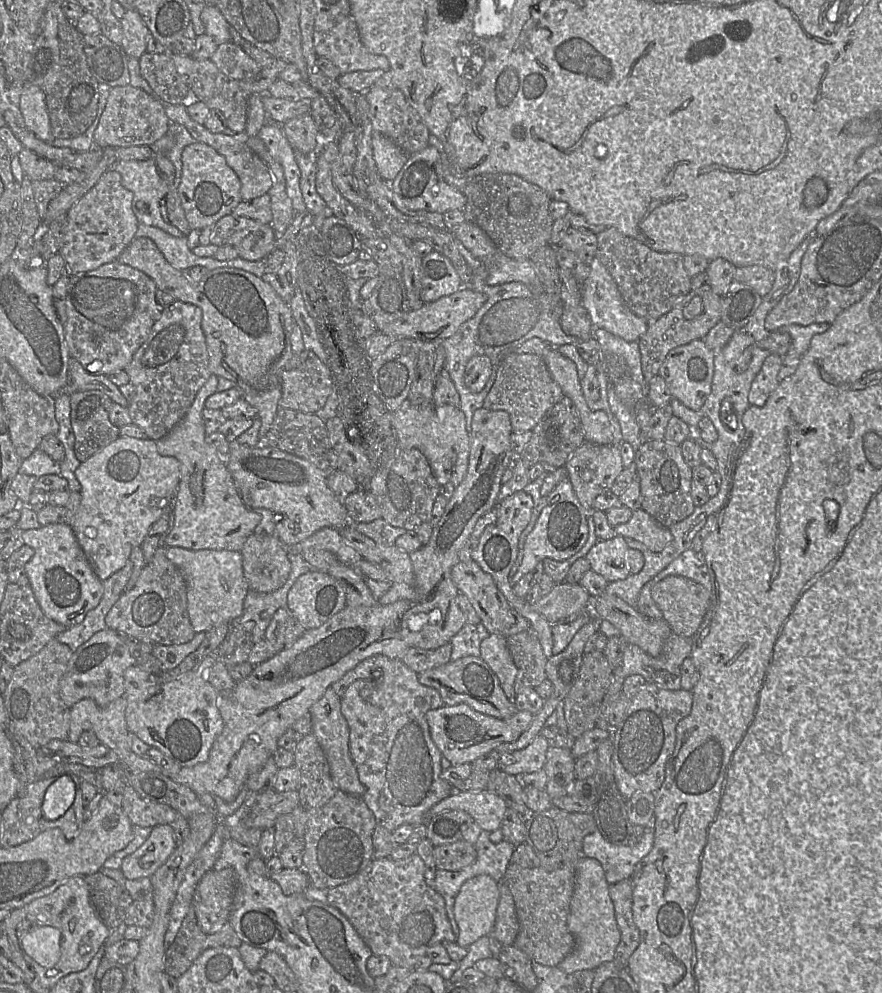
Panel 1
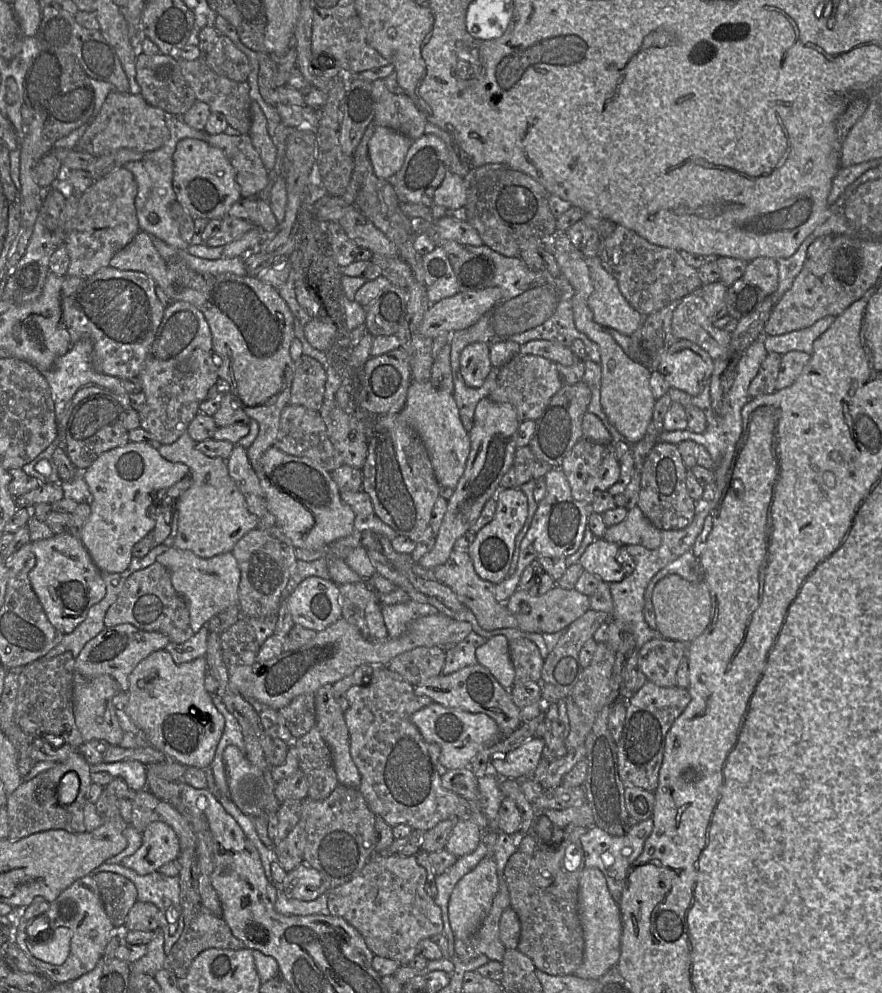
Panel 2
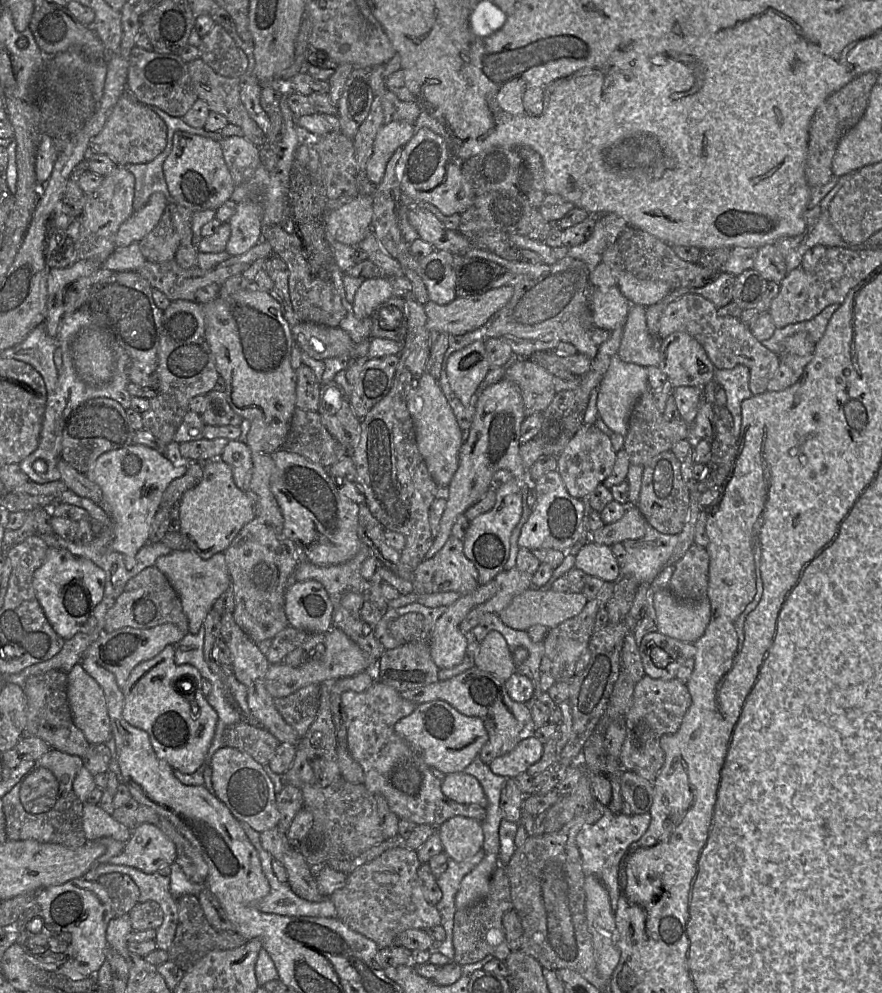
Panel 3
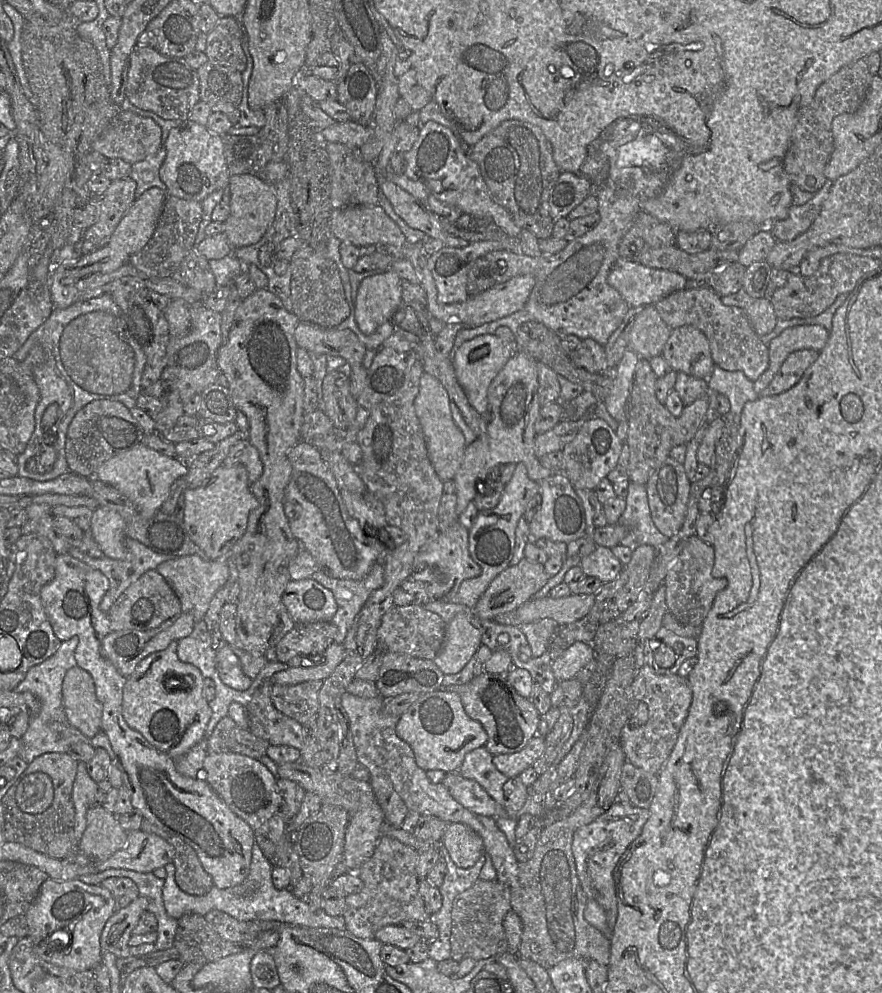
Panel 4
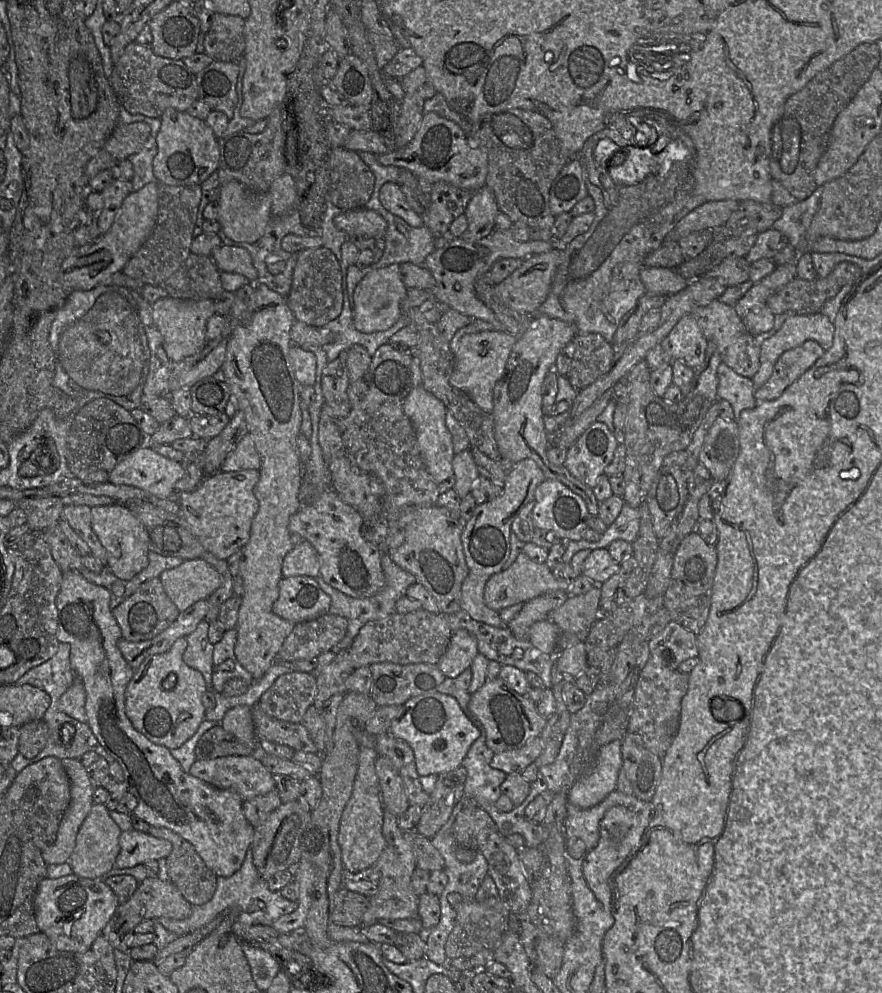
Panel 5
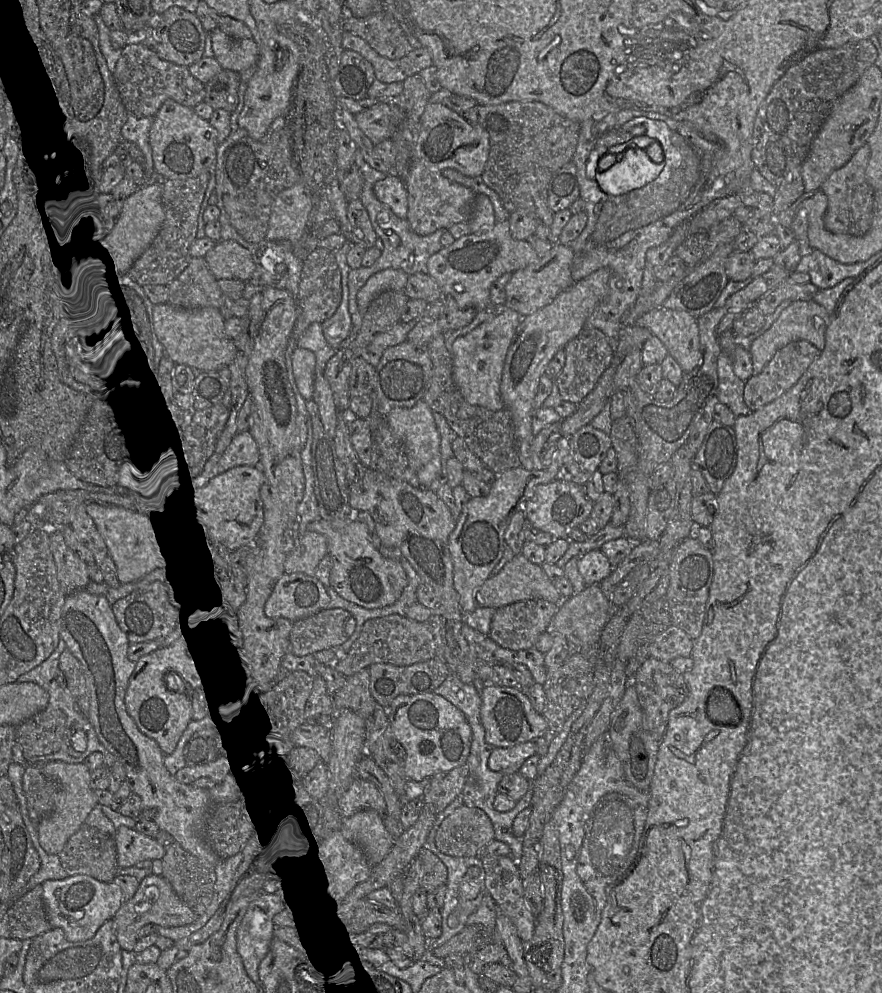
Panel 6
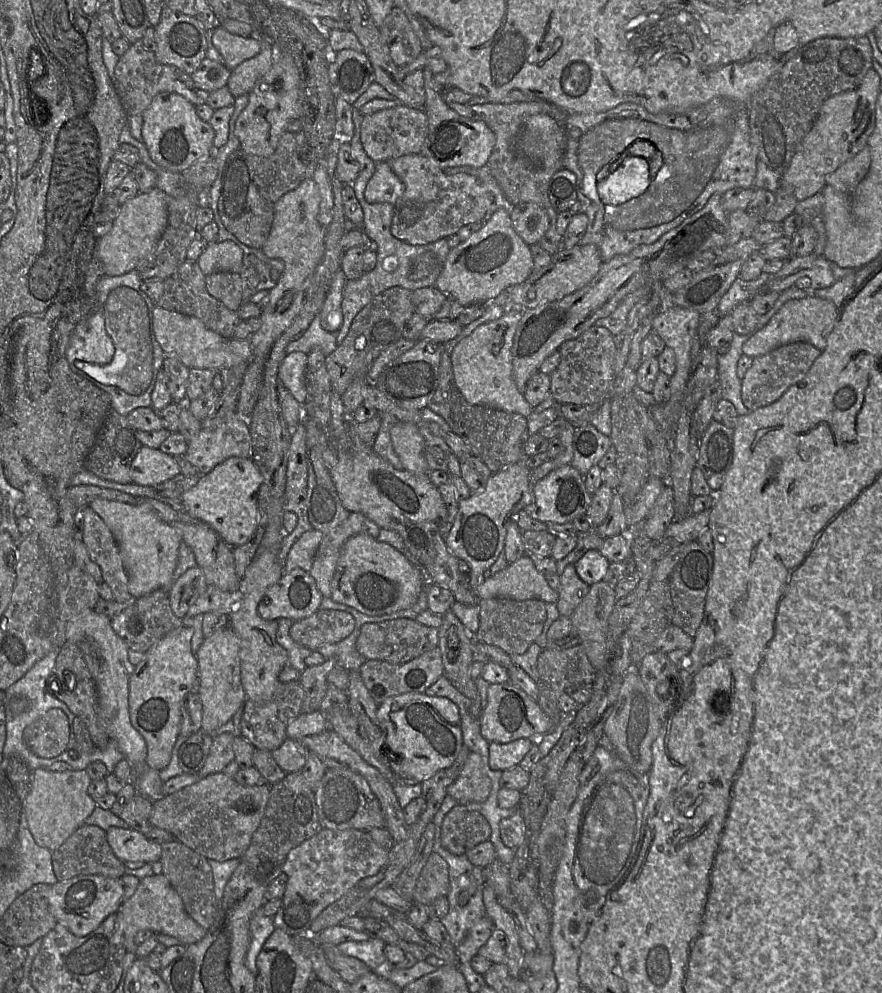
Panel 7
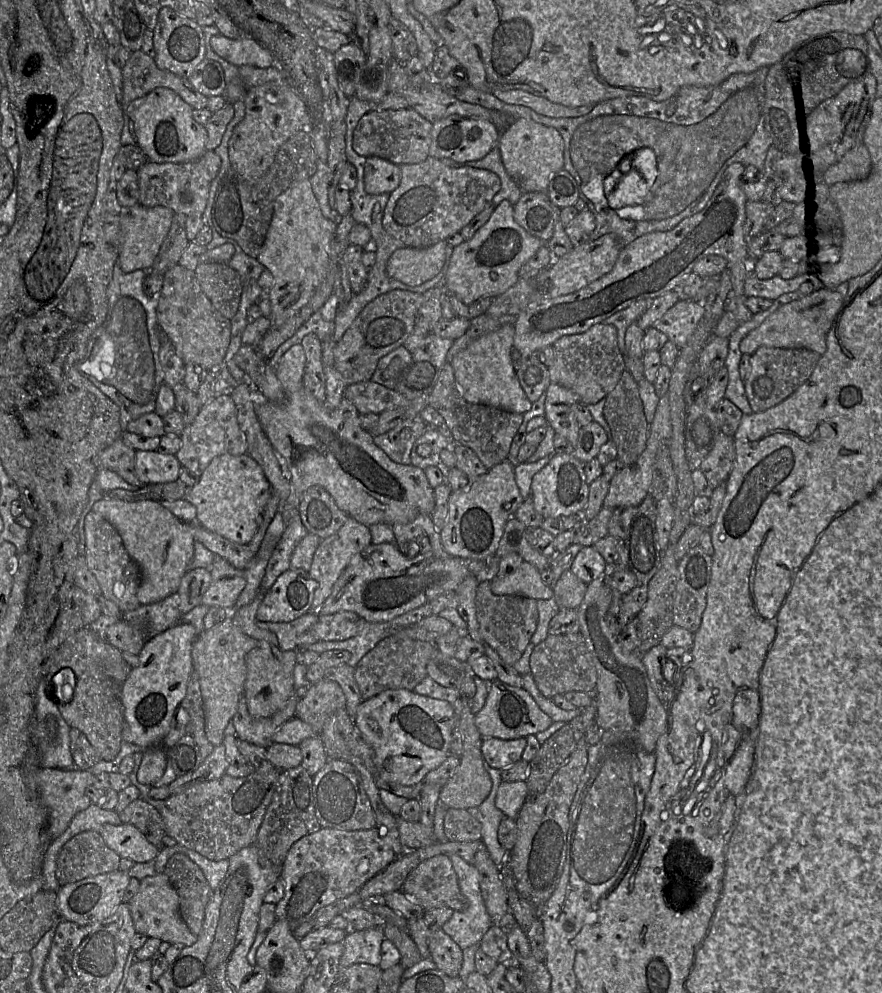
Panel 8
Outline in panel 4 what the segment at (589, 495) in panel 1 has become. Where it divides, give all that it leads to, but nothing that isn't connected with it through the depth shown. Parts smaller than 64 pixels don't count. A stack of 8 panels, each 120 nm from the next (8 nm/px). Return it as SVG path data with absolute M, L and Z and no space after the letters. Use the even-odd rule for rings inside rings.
M587 417L575 438L563 449L562 469L554 472L564 473L575 489L595 490L616 467L623 443L603 419Z

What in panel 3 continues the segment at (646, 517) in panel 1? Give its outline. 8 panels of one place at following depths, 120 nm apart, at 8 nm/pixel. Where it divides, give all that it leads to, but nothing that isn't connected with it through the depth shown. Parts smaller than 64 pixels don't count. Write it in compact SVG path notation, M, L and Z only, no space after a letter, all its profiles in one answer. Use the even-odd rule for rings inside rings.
M627 506L626 513L618 521L606 524L590 533L590 540L607 546L627 540L641 539L646 533L646 520L637 506Z

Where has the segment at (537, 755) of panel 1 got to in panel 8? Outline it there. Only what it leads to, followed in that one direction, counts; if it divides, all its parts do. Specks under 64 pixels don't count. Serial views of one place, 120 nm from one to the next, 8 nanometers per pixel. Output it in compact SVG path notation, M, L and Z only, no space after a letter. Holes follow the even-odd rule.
M485 738L481 744L481 753L491 768L502 770L521 760L526 743L526 738L512 740Z

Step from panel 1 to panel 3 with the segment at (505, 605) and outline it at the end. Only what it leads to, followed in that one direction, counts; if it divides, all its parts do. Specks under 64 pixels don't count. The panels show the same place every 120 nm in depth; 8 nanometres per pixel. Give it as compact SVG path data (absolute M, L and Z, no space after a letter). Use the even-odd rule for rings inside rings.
M452 535L438 553L417 566L413 579L420 595L452 591L466 595L480 586L478 571L464 554L463 540Z

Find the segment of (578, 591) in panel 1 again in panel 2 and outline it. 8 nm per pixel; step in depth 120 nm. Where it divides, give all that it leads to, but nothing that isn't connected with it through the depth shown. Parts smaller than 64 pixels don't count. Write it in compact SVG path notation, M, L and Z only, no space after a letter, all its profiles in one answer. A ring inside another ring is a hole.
M554 585L541 596L531 595L526 590L517 589L505 602L510 613L517 620L517 628L523 632L555 633L563 632L571 623L590 609L590 599L573 589L564 589Z

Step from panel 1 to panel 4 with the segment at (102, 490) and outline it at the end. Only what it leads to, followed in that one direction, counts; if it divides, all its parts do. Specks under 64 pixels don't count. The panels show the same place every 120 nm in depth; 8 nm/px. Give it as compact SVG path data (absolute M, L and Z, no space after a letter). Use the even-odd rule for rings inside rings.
M140 443L105 461L95 472L94 478L117 489L134 504L144 519L150 519L160 511L160 507L167 499L170 487L175 480L184 477L187 473L188 464L182 464L178 459L164 456Z

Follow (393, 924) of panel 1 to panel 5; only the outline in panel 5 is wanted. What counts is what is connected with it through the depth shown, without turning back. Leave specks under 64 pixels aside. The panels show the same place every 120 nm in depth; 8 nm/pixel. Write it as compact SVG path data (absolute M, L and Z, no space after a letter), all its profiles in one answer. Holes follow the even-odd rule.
M384 809L382 834L385 848L378 860L363 874L375 884L378 891L369 898L369 904L363 915L361 927L366 928L381 920L418 918L419 897L412 888L411 879L416 868L415 853L404 837L404 831L398 826L398 817Z

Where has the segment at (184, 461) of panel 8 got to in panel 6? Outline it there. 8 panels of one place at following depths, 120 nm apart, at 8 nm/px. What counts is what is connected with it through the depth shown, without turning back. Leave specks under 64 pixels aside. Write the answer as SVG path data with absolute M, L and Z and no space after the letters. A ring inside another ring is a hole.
M250 431L237 433L216 464L215 474L236 466L259 466L259 450Z

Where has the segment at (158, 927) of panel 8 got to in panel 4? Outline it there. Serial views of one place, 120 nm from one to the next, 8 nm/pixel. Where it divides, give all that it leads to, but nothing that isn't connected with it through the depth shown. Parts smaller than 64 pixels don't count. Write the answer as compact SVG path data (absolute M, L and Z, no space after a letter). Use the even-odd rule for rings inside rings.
M139 895L128 906L115 911L102 930L101 949L113 953L117 958L131 956L128 941L141 914L147 910L148 899Z

